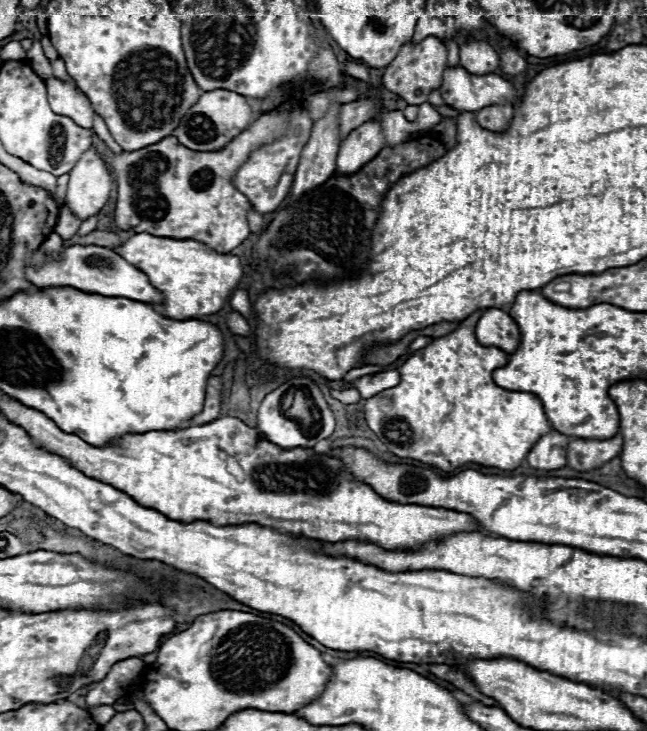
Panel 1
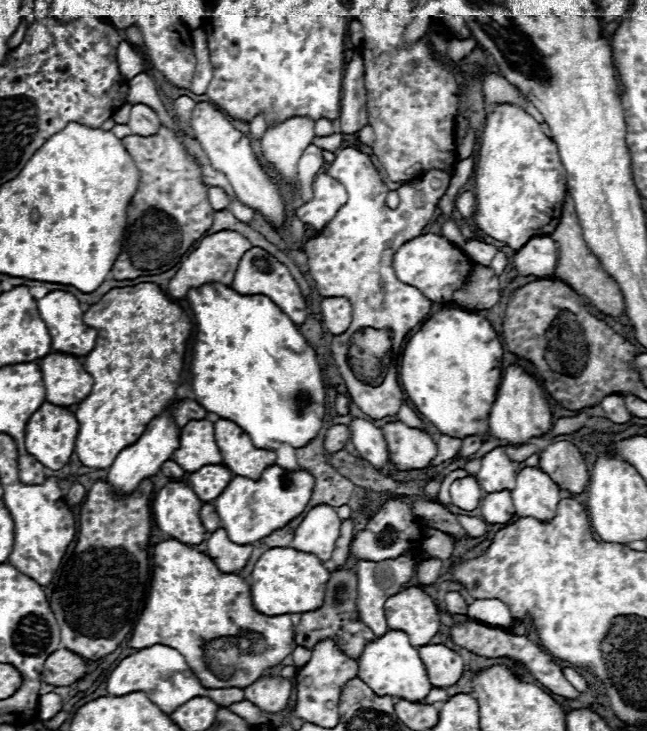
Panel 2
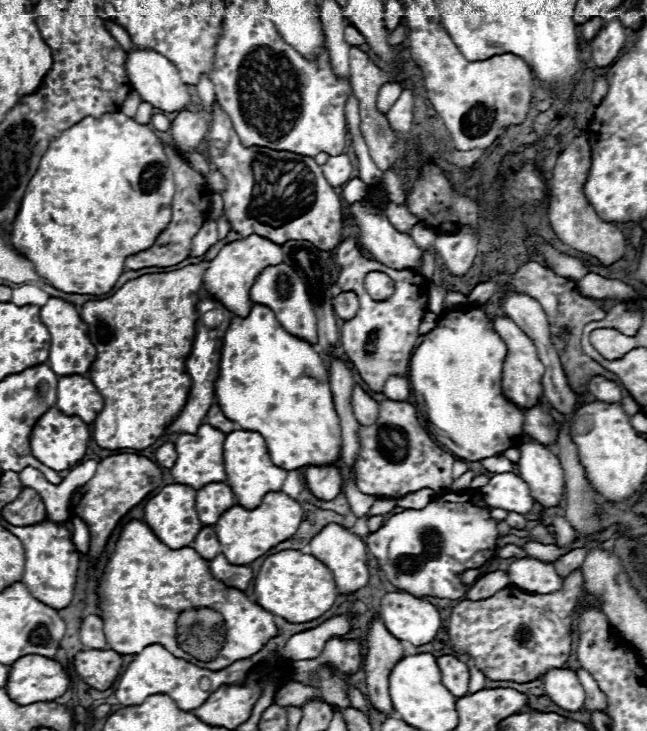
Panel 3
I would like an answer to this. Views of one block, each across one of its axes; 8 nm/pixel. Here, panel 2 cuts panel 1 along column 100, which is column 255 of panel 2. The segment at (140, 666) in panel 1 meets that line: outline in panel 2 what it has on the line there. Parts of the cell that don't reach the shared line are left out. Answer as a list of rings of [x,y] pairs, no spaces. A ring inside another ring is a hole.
[[[262,676],[244,688],[244,698],[264,712],[279,712],[287,705],[292,685],[282,676]]]

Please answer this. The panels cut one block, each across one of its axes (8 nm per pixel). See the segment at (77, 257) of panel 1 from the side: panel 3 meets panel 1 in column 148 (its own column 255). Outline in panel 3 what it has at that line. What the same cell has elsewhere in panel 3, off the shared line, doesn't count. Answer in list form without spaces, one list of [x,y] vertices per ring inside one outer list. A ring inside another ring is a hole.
[[[284,262],[278,266],[268,266],[254,282],[252,290],[250,290],[250,300],[254,304],[262,304],[268,306],[270,310],[274,310],[278,324],[292,336],[298,336],[310,344],[314,344],[318,340],[318,320],[314,314],[314,306],[310,302],[310,296],[306,292],[306,286],[302,282],[302,278],[296,274],[294,268],[286,266]]]

